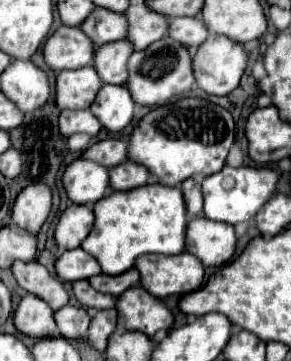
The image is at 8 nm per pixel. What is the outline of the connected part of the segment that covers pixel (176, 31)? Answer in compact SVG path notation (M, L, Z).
M175 17L169 19L167 27L169 27L169 37L173 37L177 43L189 49L199 47L201 41L205 41L205 37L209 35L203 21L197 17Z

